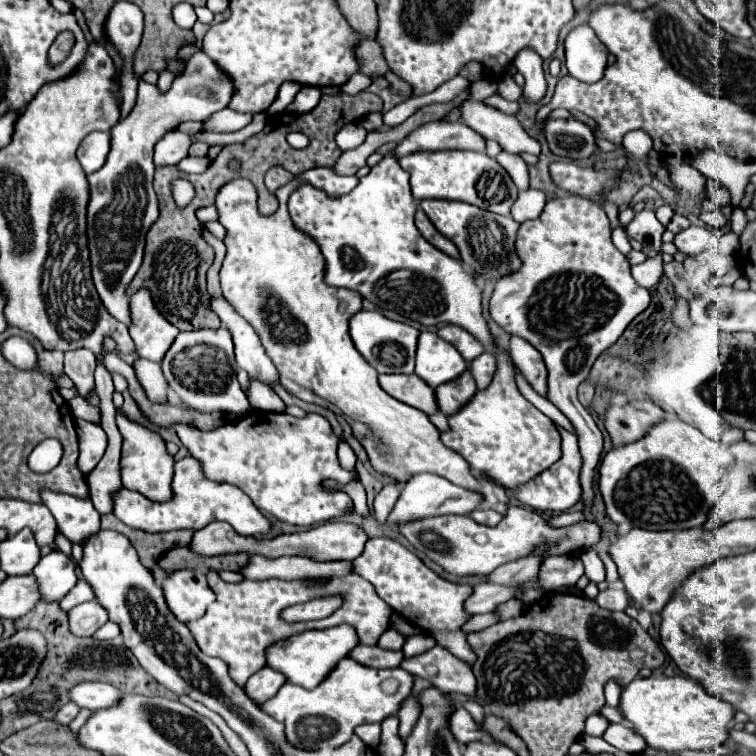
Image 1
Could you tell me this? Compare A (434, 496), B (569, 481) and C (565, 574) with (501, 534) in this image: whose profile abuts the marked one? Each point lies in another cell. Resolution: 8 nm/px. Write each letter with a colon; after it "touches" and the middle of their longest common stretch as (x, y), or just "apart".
A: touches (433, 516)
B: touches (528, 507)
C: touches (563, 554)

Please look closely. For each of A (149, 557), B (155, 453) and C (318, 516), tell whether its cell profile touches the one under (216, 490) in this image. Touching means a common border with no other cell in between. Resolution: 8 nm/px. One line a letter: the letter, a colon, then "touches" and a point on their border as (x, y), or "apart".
A: touches (146, 531)
B: touches (152, 499)
C: touches (228, 483)

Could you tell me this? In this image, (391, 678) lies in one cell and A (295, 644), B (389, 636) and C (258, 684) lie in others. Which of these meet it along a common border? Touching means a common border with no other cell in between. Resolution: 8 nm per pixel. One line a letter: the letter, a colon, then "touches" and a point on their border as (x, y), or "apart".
A: touches (317, 684)
B: apart
C: touches (274, 695)

